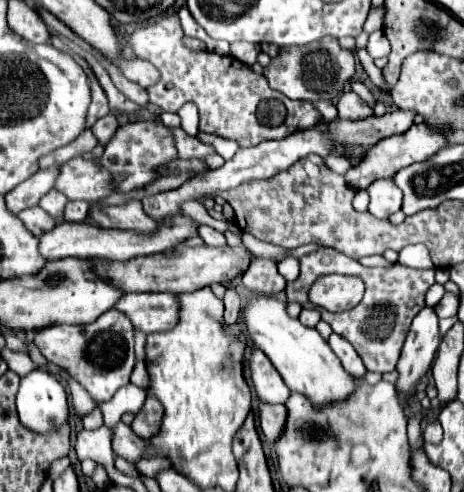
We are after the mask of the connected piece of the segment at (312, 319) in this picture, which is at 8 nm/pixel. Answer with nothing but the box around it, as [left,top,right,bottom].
[298,310,320,328]

